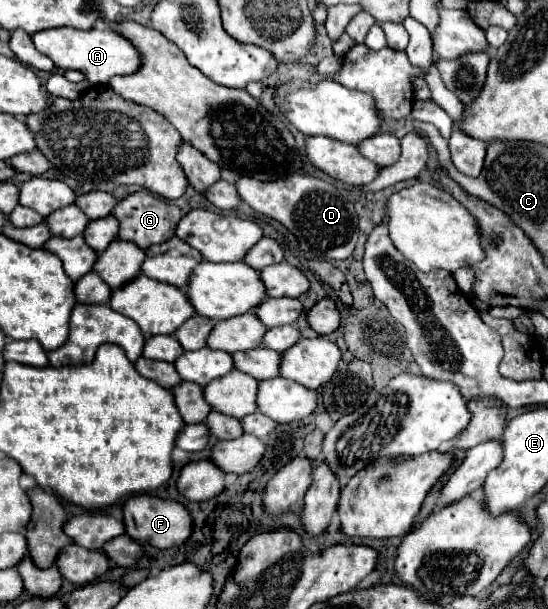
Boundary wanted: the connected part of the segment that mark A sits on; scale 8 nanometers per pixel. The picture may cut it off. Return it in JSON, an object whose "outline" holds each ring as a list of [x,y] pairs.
{"outline":[[[52,28],[32,34],[32,44],[40,54],[48,56],[58,68],[62,70],[72,68],[82,72],[90,84],[108,84],[112,76],[132,74],[140,66],[140,58],[138,58],[140,54],[136,52],[136,48],[132,48],[128,40],[122,40],[122,36],[116,34],[114,30]]]}

